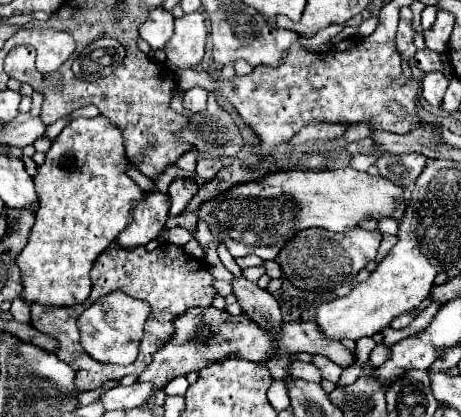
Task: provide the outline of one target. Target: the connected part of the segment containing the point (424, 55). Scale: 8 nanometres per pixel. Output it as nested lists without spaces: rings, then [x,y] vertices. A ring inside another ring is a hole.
[[[423,49],[415,53],[415,63],[421,71],[445,71],[445,63],[441,61],[441,53],[431,49]]]

